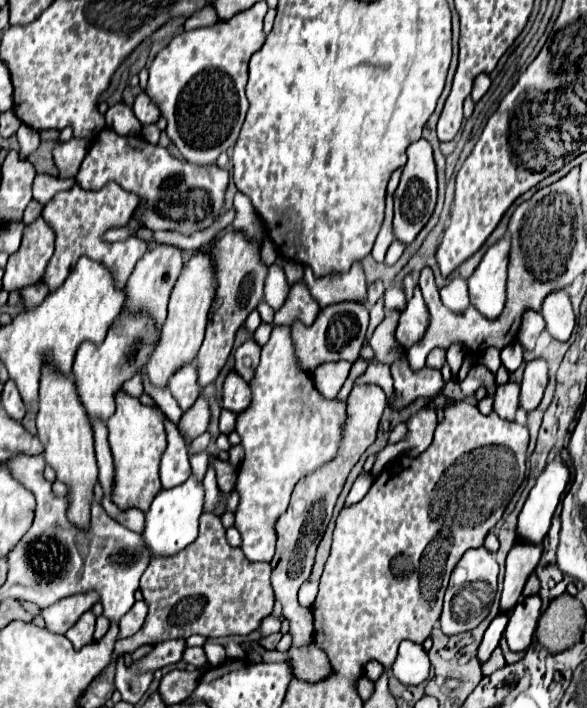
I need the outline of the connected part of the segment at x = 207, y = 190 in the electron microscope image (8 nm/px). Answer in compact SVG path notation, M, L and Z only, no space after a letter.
M104 128L90 140L88 154L74 176L84 190L98 190L114 180L126 192L138 196L138 222L148 230L178 230L192 234L214 224L224 206L228 186L228 170L216 164L200 166L174 158L166 148L146 142L144 136L118 136L112 128Z

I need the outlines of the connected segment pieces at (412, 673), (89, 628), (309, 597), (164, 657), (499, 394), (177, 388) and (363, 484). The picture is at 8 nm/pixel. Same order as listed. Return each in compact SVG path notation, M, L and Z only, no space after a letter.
M404 640L398 648L398 658L392 670L402 684L422 684L430 672L428 654L420 644Z
M88 610L80 616L80 620L64 636L74 644L76 650L80 650L82 646L94 642L94 626L96 626L96 616Z
M306 581L300 588L300 604L302 606L312 606L314 598L317 596L319 581Z
M166 640L164 644L156 644L146 658L134 662L130 670L142 674L142 672L154 672L168 664L176 664L182 660L184 650L186 650L186 640Z
M506 382L498 386L494 394L494 412L500 414L500 418L504 420L514 420L518 410L518 394L520 394L520 384L516 382Z
M192 360L190 364L184 364L178 372L174 372L172 378L168 380L168 390L178 400L182 412L186 412L200 394L200 386L198 386L196 378L198 378L196 376L196 360Z
M370 474L358 476L358 480L354 482L354 486L352 486L352 490L350 490L350 494L348 494L346 502L344 502L344 508L356 504L356 502L370 490L370 486L372 486L372 476L370 476Z

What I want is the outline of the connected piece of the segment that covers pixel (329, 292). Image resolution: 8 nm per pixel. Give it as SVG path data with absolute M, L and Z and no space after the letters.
M356 262L350 268L350 274L332 274L316 278L312 270L304 268L304 282L308 284L310 294L318 300L322 308L338 304L342 300L364 300L366 302L366 278L362 264Z

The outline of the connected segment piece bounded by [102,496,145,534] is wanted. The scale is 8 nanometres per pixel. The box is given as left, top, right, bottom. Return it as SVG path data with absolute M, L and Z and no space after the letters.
M104 496L102 506L109 516L130 530L138 532L138 534L144 530L145 515L140 510L132 508L126 512L122 512L107 496Z

